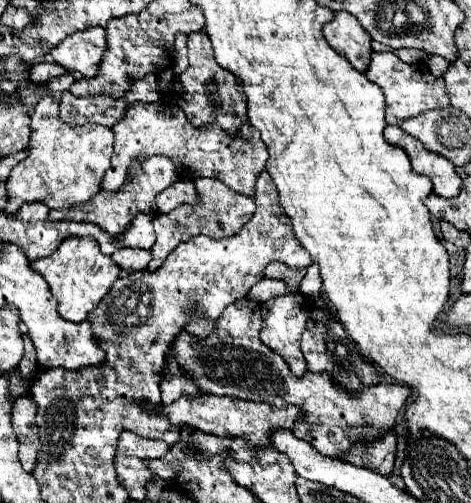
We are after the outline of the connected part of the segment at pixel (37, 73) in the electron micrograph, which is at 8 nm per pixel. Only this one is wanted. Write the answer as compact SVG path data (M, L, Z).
M43 61L43 63L31 65L31 81L33 83L43 83L43 81L47 81L51 77L59 77L59 75L65 75L65 73L67 71L61 65L57 65L57 63Z

